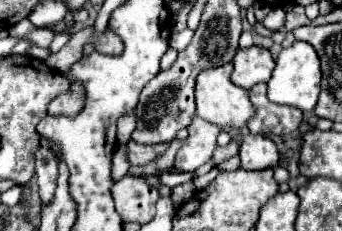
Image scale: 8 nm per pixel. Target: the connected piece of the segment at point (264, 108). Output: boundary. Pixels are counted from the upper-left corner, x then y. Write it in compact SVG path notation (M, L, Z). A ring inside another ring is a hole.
M256 84L250 90L250 102L256 108L256 114L248 122L252 134L290 134L302 122L302 112L298 108L278 106L266 98L266 84Z

